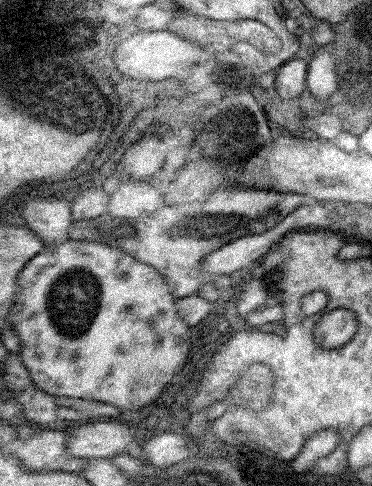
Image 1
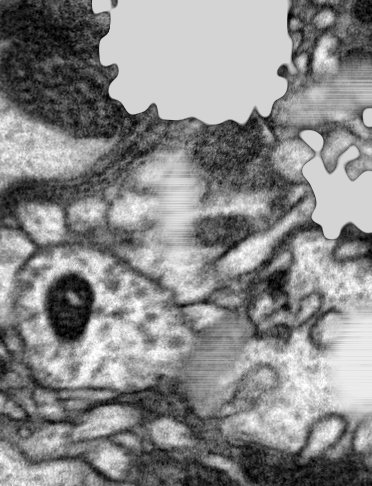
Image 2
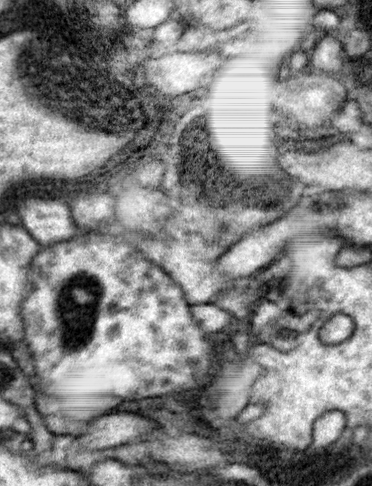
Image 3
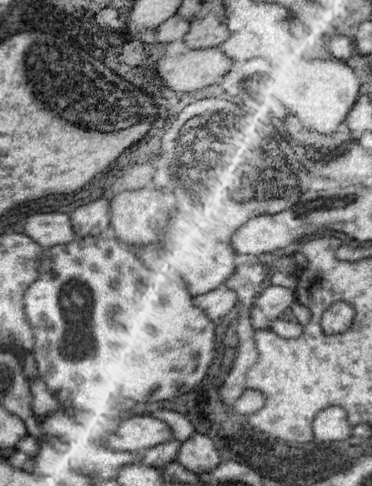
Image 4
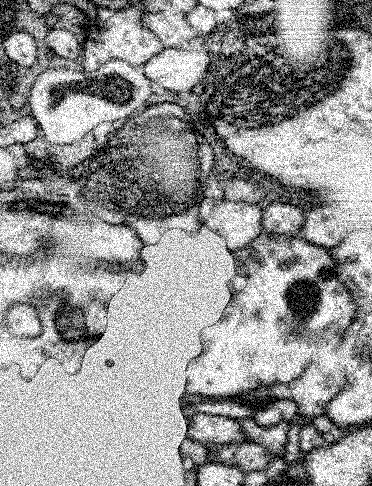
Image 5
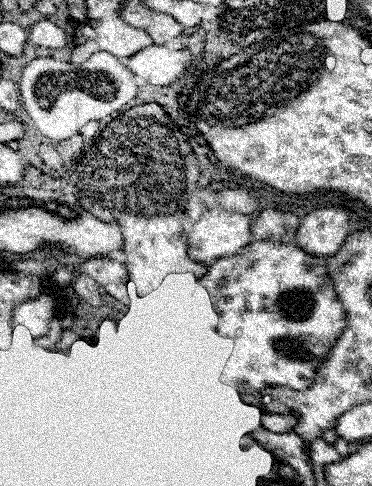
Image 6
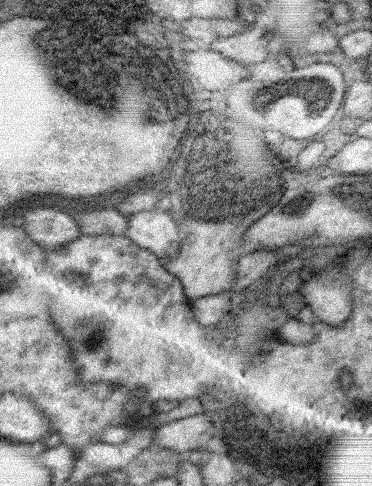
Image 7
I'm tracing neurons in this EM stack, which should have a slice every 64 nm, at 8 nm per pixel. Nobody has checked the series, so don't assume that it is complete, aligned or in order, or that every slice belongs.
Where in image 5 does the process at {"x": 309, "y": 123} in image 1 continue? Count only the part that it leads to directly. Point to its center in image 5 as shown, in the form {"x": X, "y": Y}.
{"x": 24, "y": 129}

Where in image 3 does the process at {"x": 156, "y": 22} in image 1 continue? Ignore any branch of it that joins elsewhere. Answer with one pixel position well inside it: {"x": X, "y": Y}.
{"x": 169, "y": 33}

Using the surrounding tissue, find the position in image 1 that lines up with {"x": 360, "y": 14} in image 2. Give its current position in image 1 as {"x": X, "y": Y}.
{"x": 360, "y": 34}

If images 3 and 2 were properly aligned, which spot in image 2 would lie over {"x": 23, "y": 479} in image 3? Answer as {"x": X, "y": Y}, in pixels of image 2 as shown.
{"x": 20, "y": 465}

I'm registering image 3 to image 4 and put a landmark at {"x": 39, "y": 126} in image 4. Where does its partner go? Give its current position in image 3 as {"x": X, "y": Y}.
{"x": 40, "y": 112}

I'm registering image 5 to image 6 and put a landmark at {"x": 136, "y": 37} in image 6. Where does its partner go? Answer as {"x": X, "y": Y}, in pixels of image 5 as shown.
{"x": 142, "y": 41}

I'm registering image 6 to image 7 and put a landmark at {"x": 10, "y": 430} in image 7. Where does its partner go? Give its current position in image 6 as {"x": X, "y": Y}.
{"x": 366, "y": 429}

